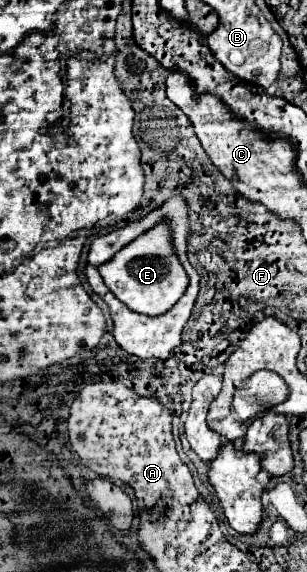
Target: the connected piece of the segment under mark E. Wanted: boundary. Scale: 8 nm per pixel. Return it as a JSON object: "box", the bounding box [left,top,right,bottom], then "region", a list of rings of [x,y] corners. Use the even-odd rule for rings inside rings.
{"box":[98,223,186,315],"region":[[[166,223],[140,235],[130,247],[124,247],[114,255],[114,259],[98,267],[106,287],[134,313],[142,315],[162,315],[174,307],[174,303],[186,291],[186,271],[178,263],[178,257],[170,249],[170,229]]]}

